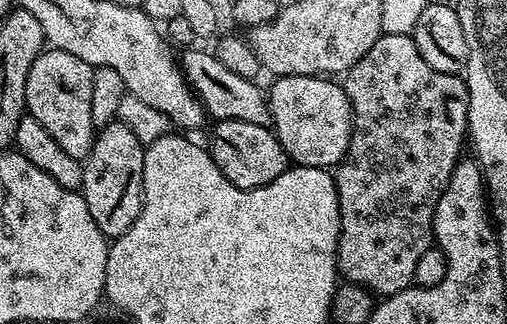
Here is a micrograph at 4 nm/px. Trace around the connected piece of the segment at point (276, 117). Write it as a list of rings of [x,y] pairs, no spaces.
[[[278,76],[272,81],[273,85],[268,85],[267,95],[269,97],[269,119],[271,121],[271,127],[276,132],[279,142],[283,146],[283,150],[289,155],[290,161],[294,165],[302,168],[323,168],[326,170],[336,169],[341,160],[347,154],[349,149],[349,139],[353,133],[353,112],[349,109],[349,99],[345,93],[344,87],[340,83],[332,84],[332,79],[322,78],[319,76]]]

